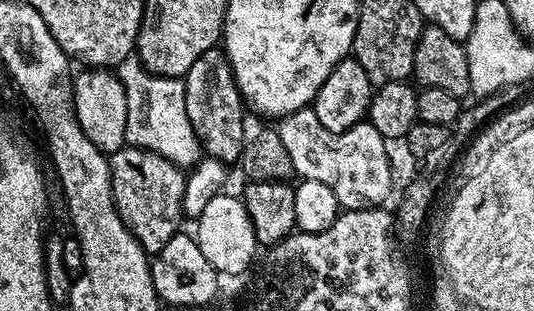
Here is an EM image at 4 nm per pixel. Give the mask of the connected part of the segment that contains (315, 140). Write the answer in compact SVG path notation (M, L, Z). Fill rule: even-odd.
M309 107L301 108L291 116L281 117L277 121L276 131L280 134L280 142L284 142L288 155L292 157L295 173L304 180L324 182L324 186L328 186L328 190L336 194L343 209L373 208L387 203L385 200L389 198L393 185L392 170L389 168L385 138L380 134L380 130L376 130L376 126L363 122L343 132L324 130L324 126L320 126L320 118L316 118L313 107Z

